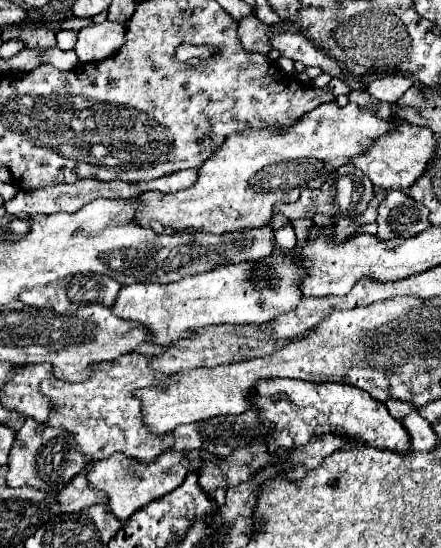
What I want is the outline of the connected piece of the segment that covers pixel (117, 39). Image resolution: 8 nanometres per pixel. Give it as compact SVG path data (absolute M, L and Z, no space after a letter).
M104 22L92 24L78 32L78 40L74 52L78 54L80 62L98 62L112 56L120 46L126 42L124 38L126 28L118 22Z

